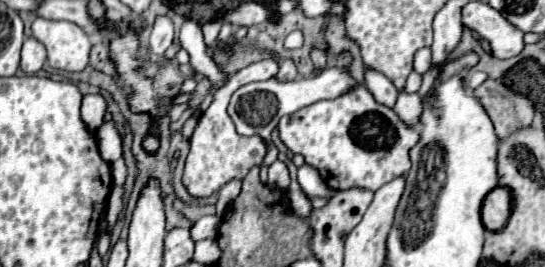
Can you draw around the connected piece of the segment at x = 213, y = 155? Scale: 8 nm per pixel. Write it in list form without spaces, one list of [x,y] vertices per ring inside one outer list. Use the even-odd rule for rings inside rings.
[[[271,58],[267,60],[259,60],[253,62],[249,66],[245,66],[243,70],[239,70],[229,82],[225,82],[215,94],[213,94],[213,102],[211,106],[201,114],[195,132],[191,136],[191,150],[187,154],[185,160],[185,170],[183,170],[183,184],[187,188],[187,192],[193,198],[207,198],[215,192],[219,192],[227,182],[239,178],[243,180],[245,174],[253,168],[259,166],[267,154],[267,144],[263,138],[257,136],[241,136],[237,134],[233,120],[227,114],[227,102],[231,98],[231,94],[249,82],[257,82],[257,80],[267,80],[271,76],[275,76],[279,70],[279,64]]]

